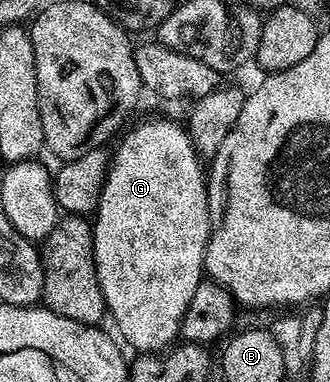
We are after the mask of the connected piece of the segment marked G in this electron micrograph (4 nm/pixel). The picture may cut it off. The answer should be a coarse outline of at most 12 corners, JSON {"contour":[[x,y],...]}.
{"contour":[[174,120],[121,133],[92,213],[117,335],[179,339],[207,173]]}

